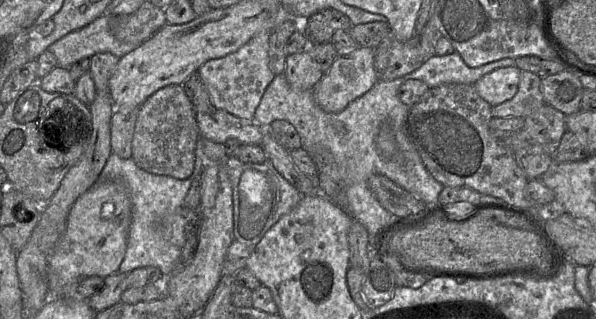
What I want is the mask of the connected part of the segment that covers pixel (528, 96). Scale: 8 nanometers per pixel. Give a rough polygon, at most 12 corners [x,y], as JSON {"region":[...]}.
{"region":[[521,71],[516,95],[492,117],[526,117],[545,104],[542,78]]}

